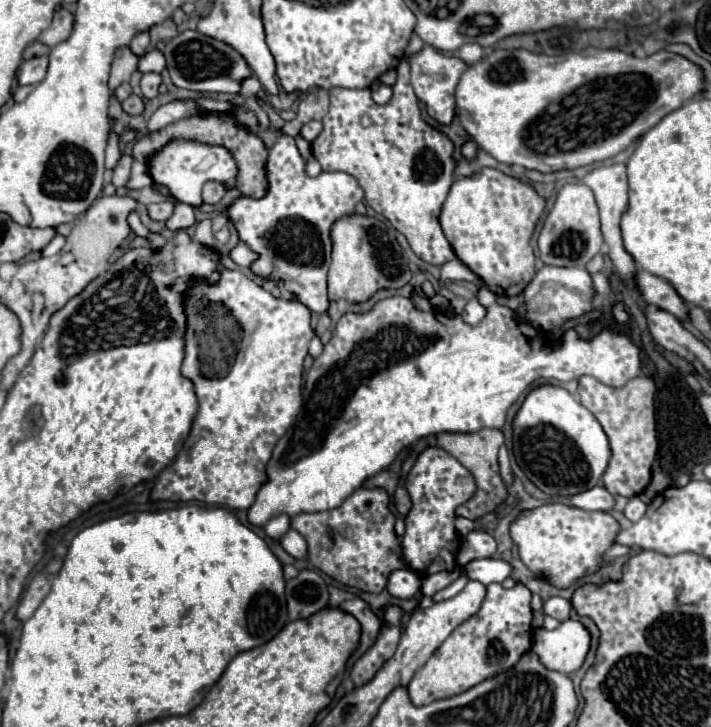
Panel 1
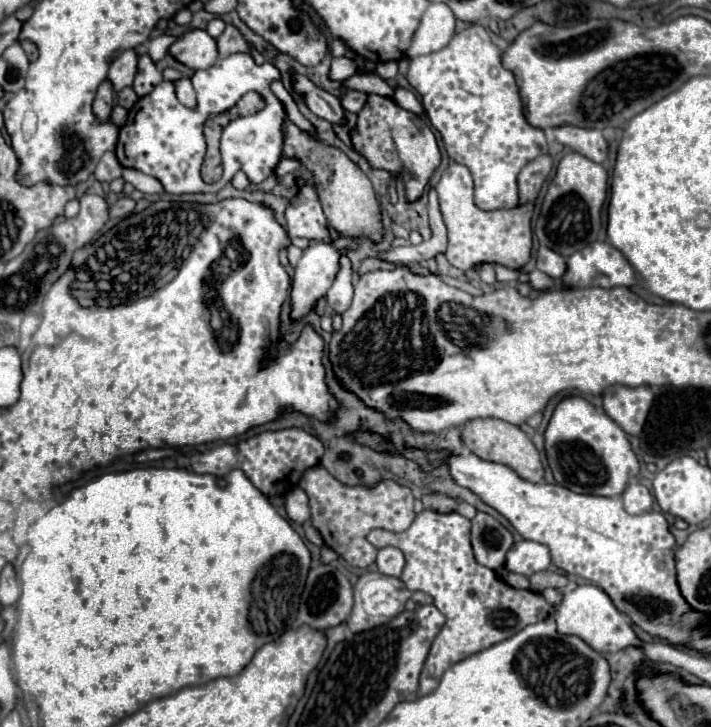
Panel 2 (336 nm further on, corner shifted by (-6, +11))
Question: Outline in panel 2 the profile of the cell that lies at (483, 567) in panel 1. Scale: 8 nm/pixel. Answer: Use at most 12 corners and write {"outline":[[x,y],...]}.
{"outline":[[520,540],[508,550],[506,568],[532,576],[550,566],[548,546]]}

